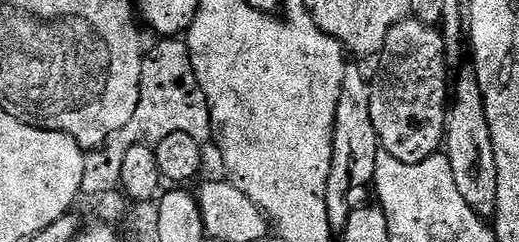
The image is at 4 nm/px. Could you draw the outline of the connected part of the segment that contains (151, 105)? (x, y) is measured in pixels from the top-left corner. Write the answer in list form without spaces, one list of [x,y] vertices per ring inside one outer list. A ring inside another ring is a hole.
[[[164,38],[158,43],[161,44],[147,49],[142,66],[138,110],[134,110],[134,118],[120,132],[119,143],[124,143],[124,146],[155,146],[160,140],[169,138],[170,134],[182,131],[201,142],[211,141],[214,136],[212,112],[208,109],[208,99],[194,74],[187,43],[180,38]]]

